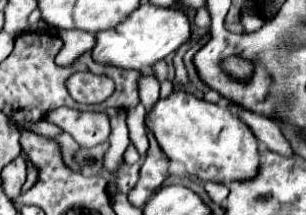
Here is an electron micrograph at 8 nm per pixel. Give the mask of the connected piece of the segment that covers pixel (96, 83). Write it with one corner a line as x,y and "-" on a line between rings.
75,72
67,78
67,92
79,104
101,104
115,92
115,84
107,76

